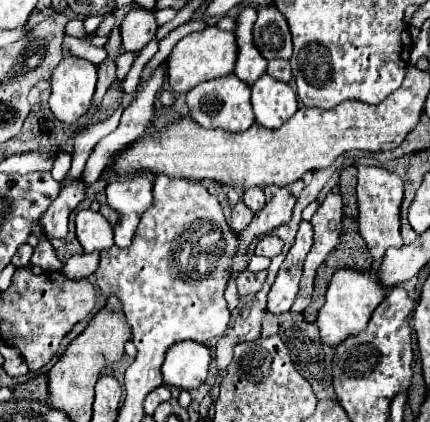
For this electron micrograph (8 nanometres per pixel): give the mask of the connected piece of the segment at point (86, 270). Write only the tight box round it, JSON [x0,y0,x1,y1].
[62,252,98,280]

